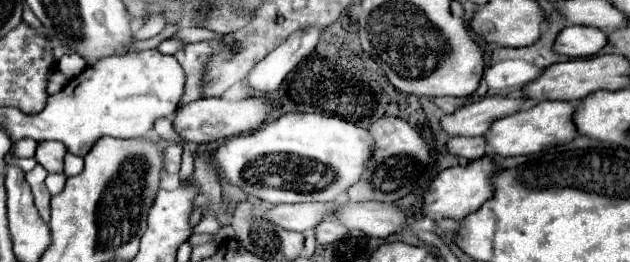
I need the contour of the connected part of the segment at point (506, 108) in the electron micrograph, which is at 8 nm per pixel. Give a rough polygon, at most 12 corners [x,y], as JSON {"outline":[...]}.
{"outline":[[486,96],[446,114],[448,136],[482,136],[494,120],[532,104]]}

